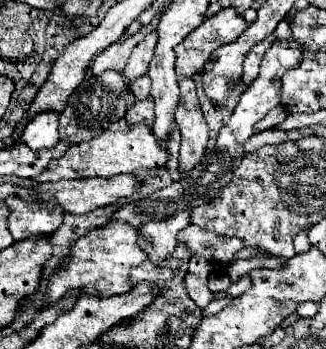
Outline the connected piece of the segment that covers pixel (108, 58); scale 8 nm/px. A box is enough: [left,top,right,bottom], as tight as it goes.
[93,16,161,74]

